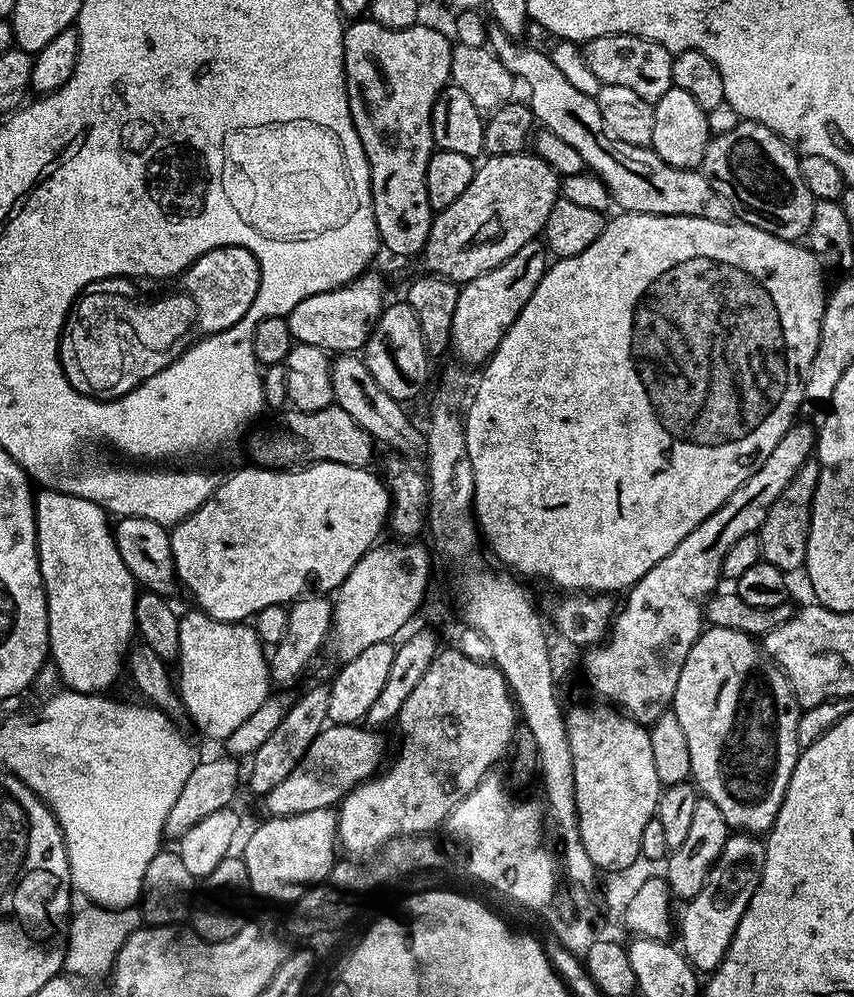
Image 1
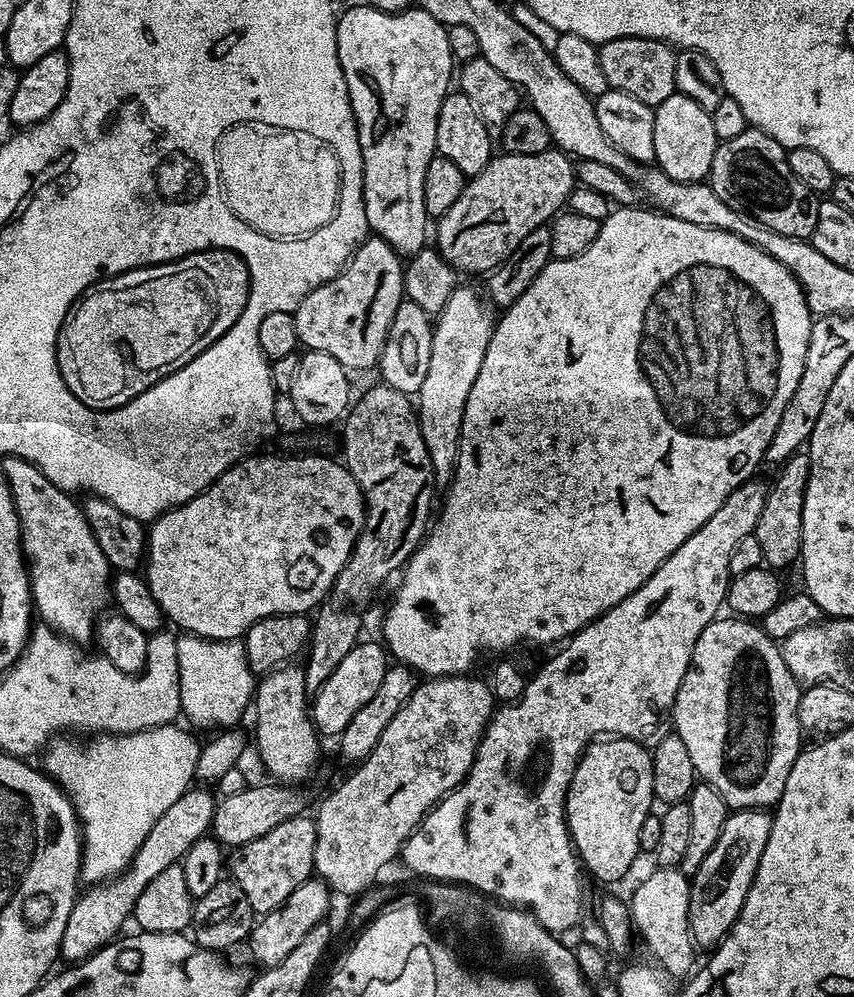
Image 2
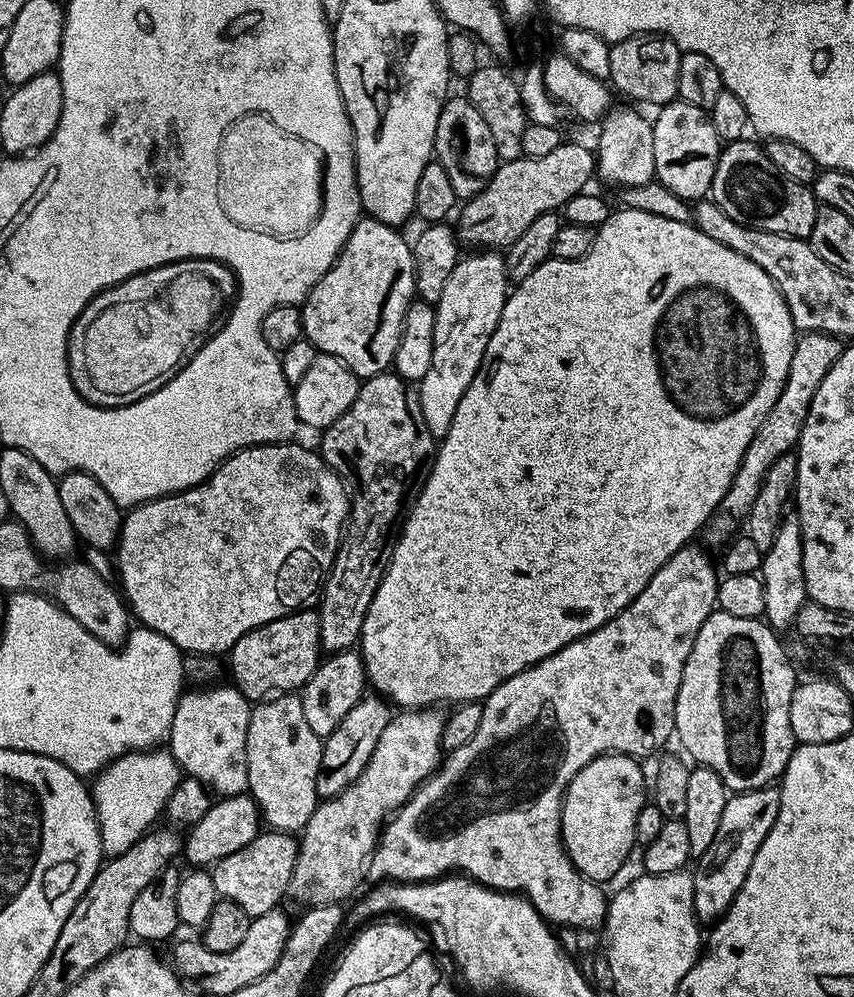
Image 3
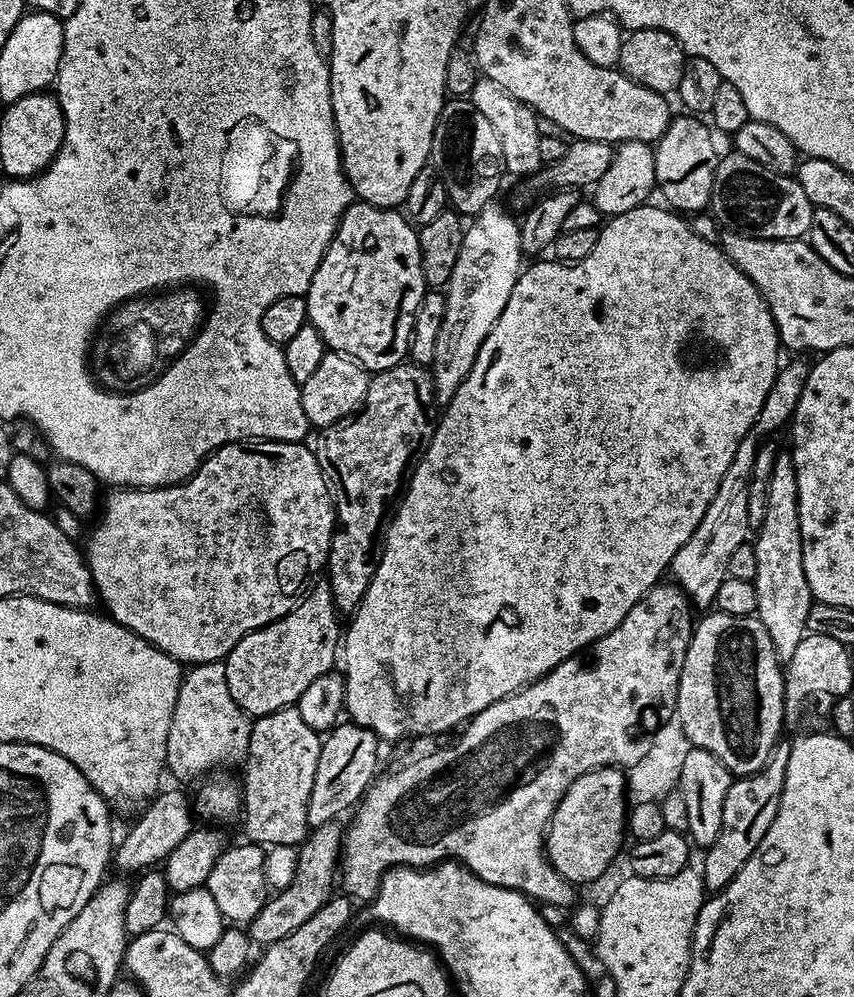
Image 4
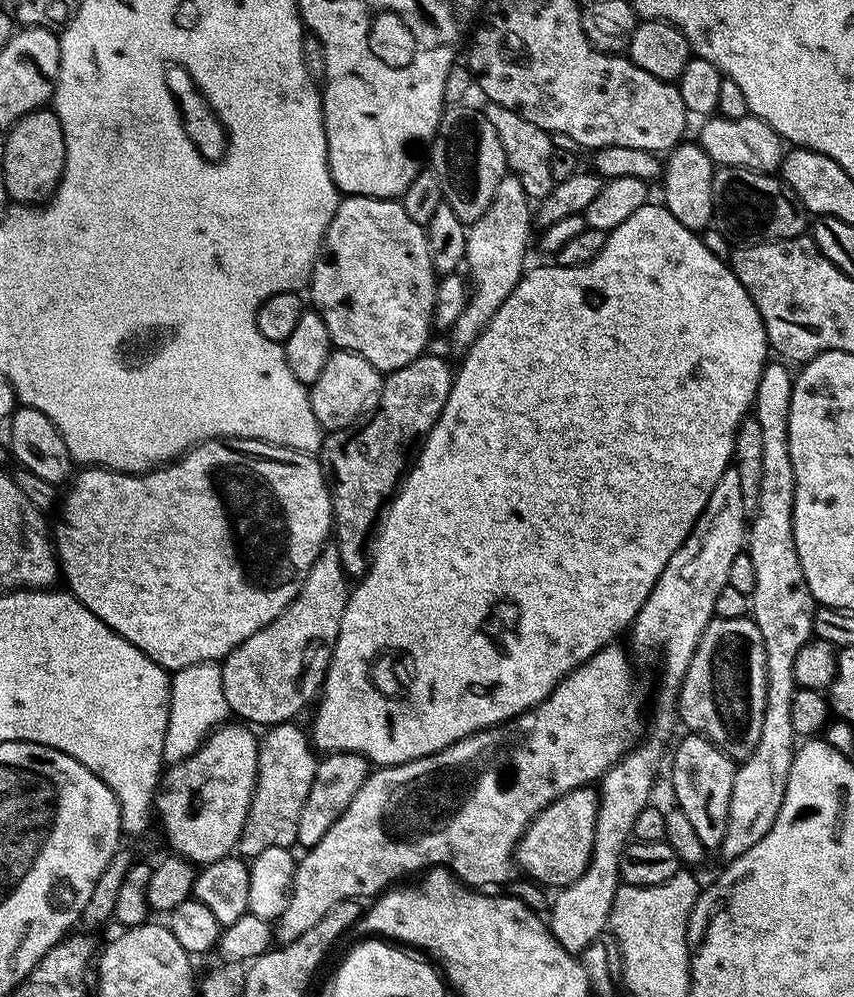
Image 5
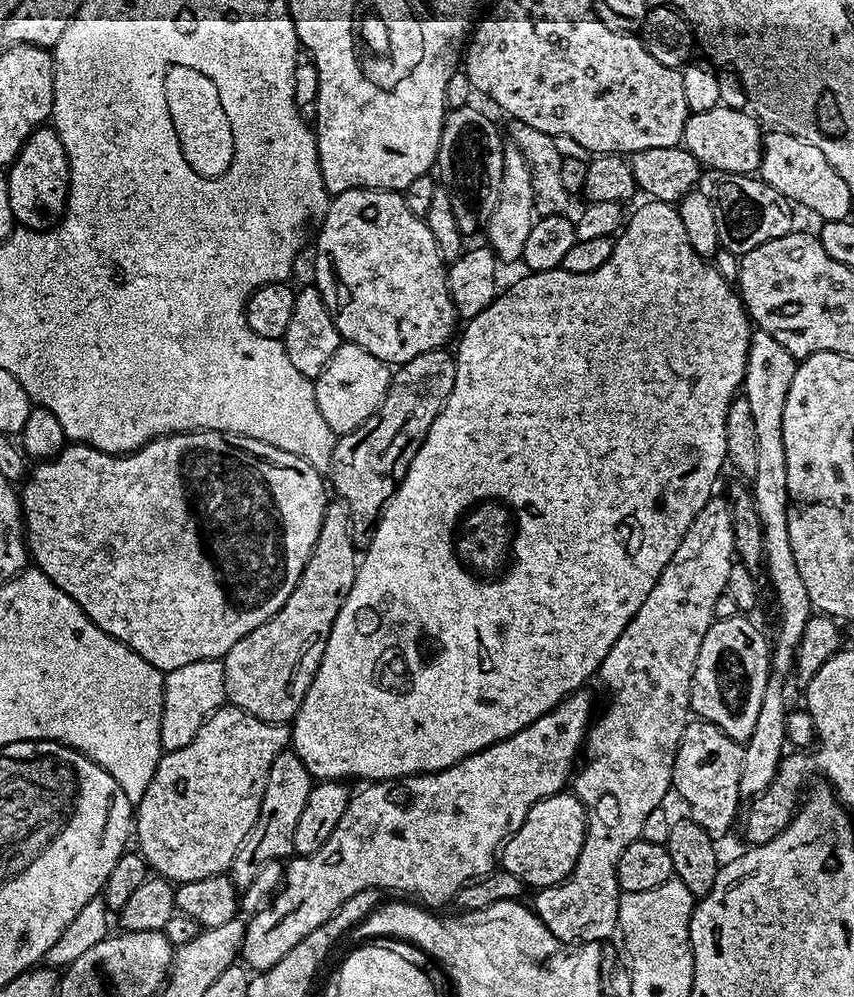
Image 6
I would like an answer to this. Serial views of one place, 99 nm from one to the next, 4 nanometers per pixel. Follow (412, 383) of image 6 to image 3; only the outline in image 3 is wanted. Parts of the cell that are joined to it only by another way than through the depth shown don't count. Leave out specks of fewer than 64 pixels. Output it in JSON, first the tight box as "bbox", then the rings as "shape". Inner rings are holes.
{"bbox":[318,370,434,654],"shape":[[[392,370],[367,377],[361,383],[358,398],[354,398],[354,406],[350,406],[350,410],[346,410],[338,422],[323,429],[321,436],[324,437],[320,440],[318,451],[343,482],[348,495],[348,519],[344,535],[340,537],[336,557],[318,596],[320,646],[325,653],[333,654],[355,649],[360,643],[366,610],[370,610],[370,602],[374,602],[374,594],[388,568],[406,509],[410,501],[418,498],[420,487],[428,476],[428,469],[434,459],[434,437],[426,426],[426,418],[422,418],[419,391]]]}

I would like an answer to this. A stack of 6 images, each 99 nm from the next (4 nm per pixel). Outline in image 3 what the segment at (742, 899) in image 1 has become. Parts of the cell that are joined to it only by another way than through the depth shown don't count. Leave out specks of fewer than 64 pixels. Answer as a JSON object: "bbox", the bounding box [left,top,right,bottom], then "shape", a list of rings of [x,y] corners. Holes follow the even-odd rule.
{"bbox":[692,786,780,922],"shape":[[[776,786],[729,795],[726,810],[722,810],[722,818],[718,822],[718,834],[714,834],[714,842],[710,842],[710,846],[698,857],[697,864],[700,865],[692,872],[697,920],[715,922],[734,902],[738,890],[742,890],[742,882],[746,882],[746,874],[750,874],[750,862],[754,862],[754,854],[758,854],[762,842],[766,842],[766,834],[770,834],[770,826],[774,826],[774,818],[778,818],[779,805],[780,790]]]}

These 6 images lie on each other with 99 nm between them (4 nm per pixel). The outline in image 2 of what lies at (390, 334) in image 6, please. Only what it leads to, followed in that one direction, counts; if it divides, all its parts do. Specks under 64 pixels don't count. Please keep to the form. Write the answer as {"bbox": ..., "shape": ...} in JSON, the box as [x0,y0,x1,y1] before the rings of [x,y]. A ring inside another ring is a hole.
{"bbox":[294,235,405,369],"shape":[[[369,235],[352,255],[348,265],[334,279],[327,280],[313,292],[304,295],[304,301],[298,305],[294,313],[298,338],[307,351],[322,350],[322,354],[330,354],[333,358],[338,358],[338,362],[342,362],[342,366],[346,369],[375,369],[380,363],[382,346],[388,337],[390,322],[394,322],[394,313],[405,298],[402,257],[381,236]]]}

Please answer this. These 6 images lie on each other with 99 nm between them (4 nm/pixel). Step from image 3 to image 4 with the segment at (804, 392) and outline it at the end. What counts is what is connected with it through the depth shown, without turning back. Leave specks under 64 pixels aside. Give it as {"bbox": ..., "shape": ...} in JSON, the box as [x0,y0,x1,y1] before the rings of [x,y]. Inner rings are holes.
{"bbox":[670,358,809,610],"shape":[[[792,358],[789,364],[787,361],[777,372],[774,386],[770,394],[766,394],[766,402],[754,422],[752,431],[745,434],[742,442],[738,442],[738,450],[734,450],[734,462],[730,462],[726,474],[722,474],[722,482],[718,482],[718,494],[714,494],[702,522],[698,522],[698,530],[694,530],[686,546],[682,546],[678,554],[674,554],[670,569],[671,579],[683,590],[685,596],[697,609],[708,610],[715,605],[718,586],[722,586],[724,579],[729,576],[728,563],[734,555],[734,550],[738,550],[738,546],[742,546],[749,539],[750,529],[746,505],[750,502],[750,482],[758,447],[756,436],[771,437],[768,436],[771,432],[778,431],[783,424],[785,427],[791,421],[808,377],[809,365],[803,364],[800,360],[803,359]]]}

